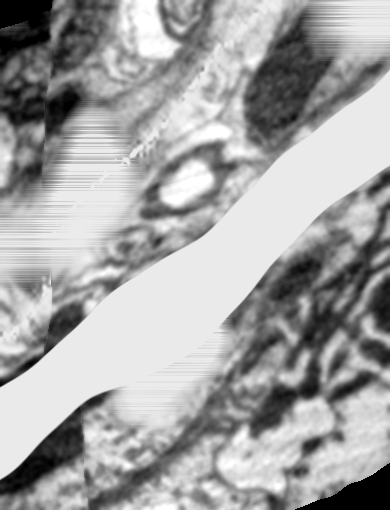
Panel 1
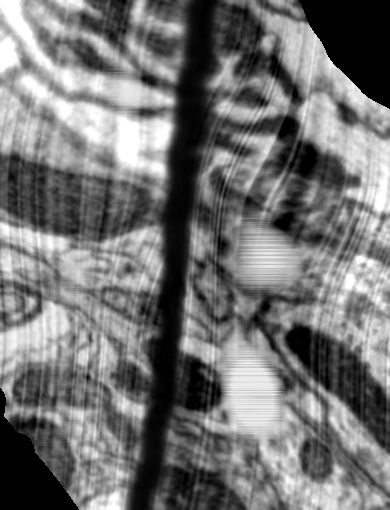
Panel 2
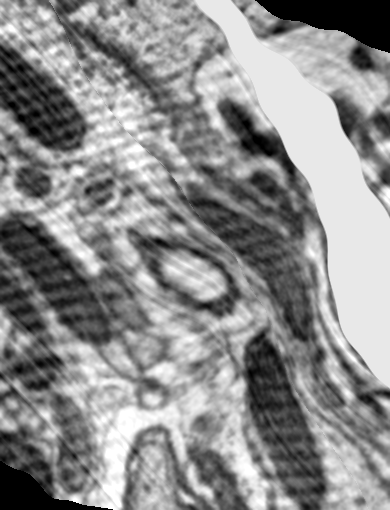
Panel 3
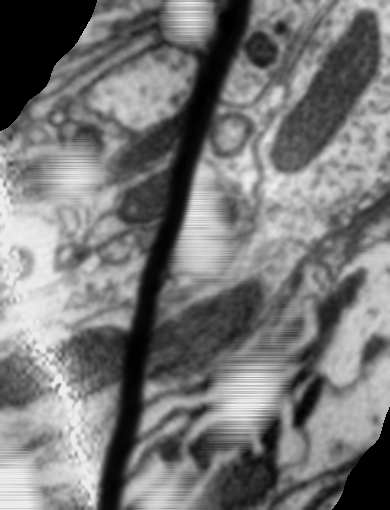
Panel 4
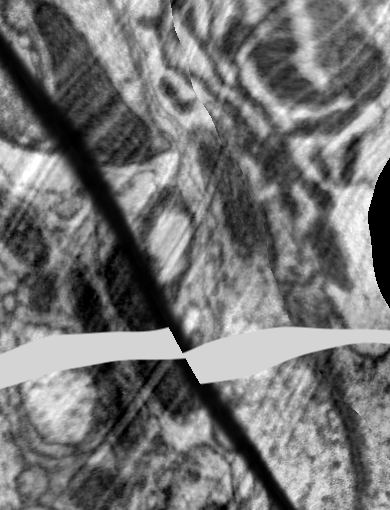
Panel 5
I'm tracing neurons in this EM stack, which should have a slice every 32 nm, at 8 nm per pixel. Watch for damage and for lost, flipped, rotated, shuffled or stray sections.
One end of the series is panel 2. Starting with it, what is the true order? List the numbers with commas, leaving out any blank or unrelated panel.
2, 1, 5, 4, 3

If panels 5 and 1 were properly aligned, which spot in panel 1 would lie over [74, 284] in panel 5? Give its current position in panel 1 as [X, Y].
[62, 97]

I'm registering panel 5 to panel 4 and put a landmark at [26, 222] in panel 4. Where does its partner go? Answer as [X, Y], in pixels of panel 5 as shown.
[37, 180]

